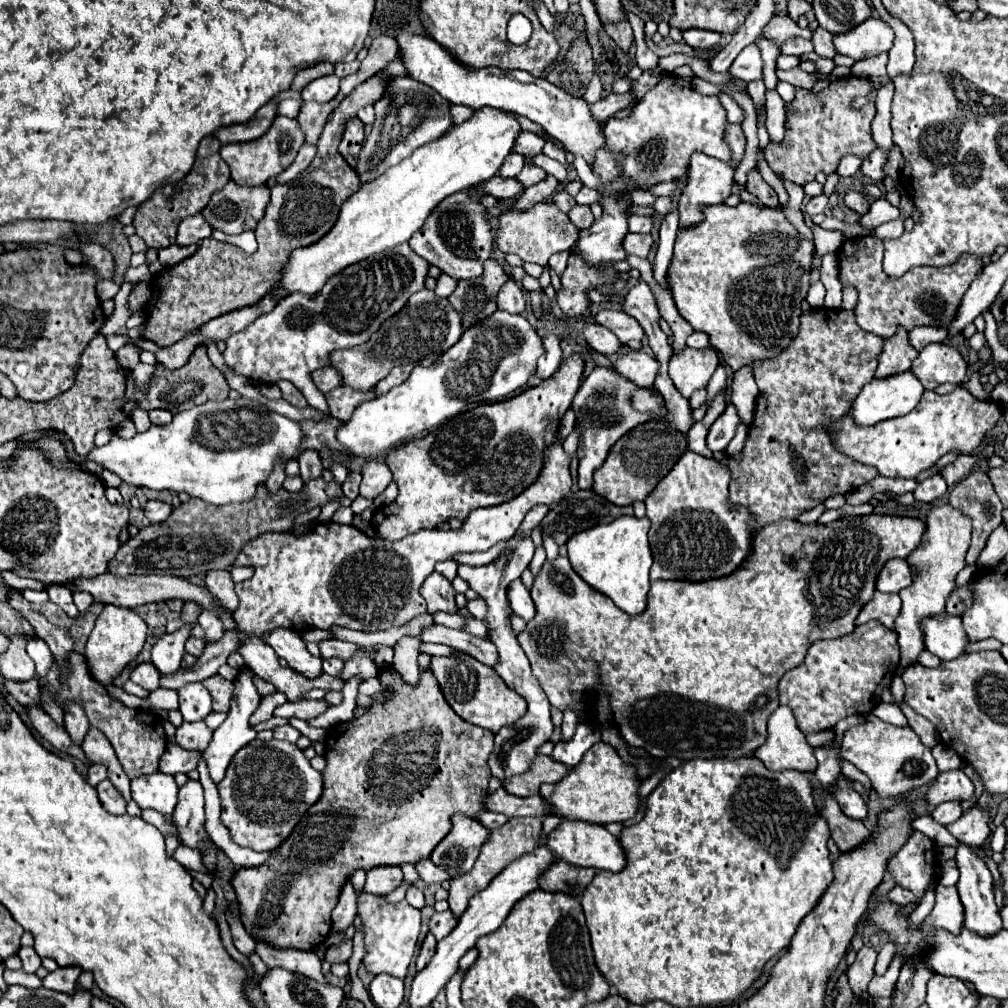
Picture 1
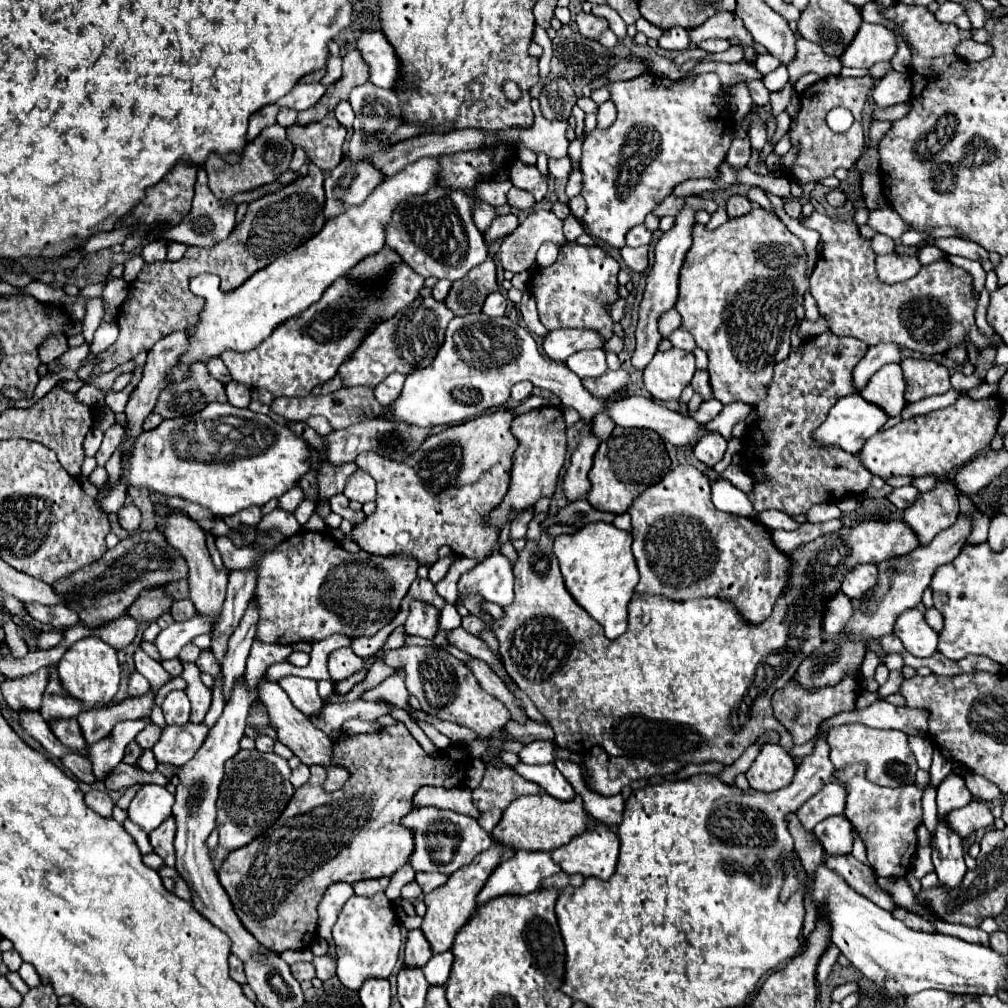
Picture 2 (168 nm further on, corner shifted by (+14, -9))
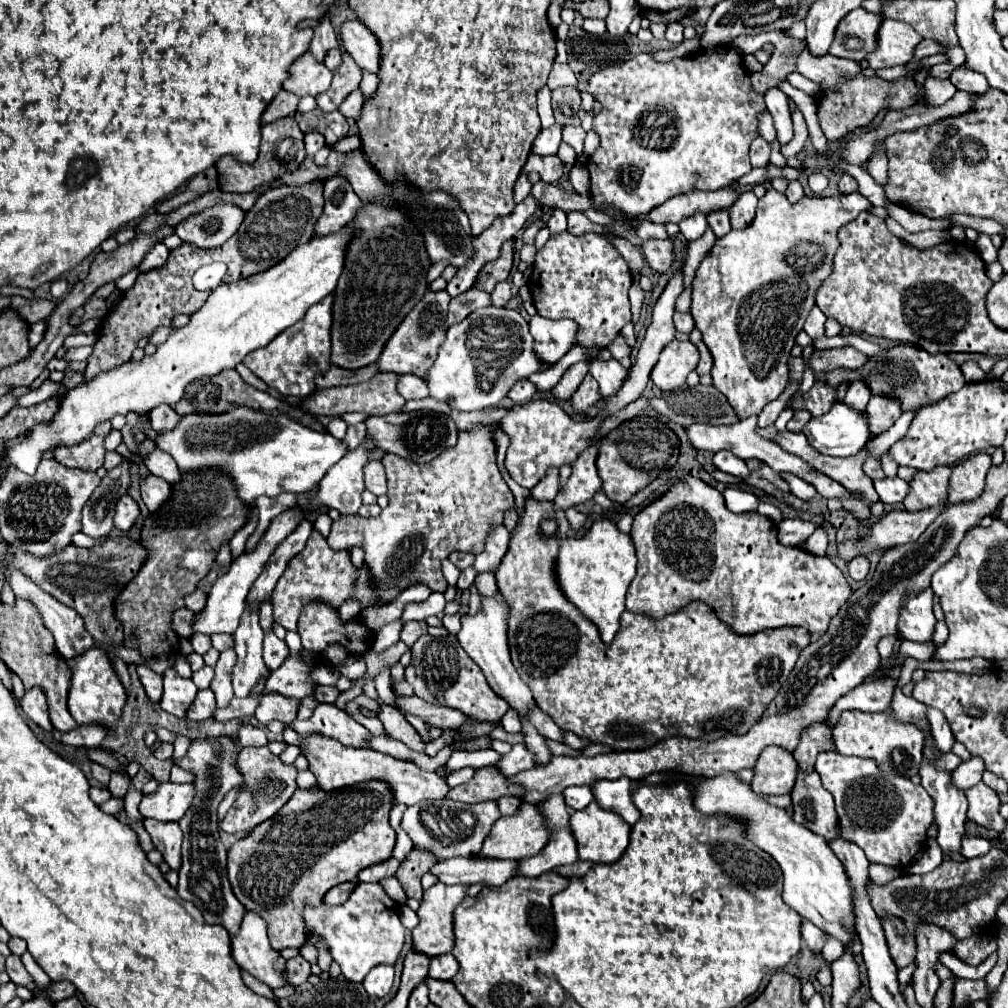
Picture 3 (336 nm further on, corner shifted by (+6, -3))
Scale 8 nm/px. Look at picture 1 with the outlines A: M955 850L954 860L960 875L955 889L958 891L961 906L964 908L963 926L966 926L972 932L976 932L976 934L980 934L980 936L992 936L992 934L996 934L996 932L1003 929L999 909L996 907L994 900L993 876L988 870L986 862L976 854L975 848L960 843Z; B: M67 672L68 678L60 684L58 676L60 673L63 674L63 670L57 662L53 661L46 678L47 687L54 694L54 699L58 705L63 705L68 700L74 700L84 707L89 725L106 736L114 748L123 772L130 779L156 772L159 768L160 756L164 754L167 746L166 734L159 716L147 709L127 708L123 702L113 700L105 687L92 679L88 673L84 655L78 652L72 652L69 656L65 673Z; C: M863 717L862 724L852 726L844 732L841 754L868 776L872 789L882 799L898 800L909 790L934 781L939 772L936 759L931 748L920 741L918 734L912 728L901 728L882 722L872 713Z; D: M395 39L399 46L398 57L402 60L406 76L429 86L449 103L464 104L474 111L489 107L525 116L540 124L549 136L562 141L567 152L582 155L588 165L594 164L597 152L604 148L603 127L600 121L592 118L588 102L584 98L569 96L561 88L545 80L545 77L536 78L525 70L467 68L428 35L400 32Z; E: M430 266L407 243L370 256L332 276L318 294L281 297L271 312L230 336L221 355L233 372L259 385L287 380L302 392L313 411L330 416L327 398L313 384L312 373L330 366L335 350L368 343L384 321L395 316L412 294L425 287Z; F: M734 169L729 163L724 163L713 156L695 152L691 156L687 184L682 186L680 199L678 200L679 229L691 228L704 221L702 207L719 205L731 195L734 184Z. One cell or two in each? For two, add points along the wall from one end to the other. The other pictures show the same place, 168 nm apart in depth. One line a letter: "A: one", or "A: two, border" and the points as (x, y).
A: one
B: one
C: one
D: one
E: one
F: one

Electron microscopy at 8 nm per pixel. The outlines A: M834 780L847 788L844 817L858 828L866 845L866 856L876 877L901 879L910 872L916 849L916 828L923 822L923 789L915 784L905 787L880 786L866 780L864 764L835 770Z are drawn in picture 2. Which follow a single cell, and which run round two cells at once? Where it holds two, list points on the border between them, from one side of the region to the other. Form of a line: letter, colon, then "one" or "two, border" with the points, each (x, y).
A: one

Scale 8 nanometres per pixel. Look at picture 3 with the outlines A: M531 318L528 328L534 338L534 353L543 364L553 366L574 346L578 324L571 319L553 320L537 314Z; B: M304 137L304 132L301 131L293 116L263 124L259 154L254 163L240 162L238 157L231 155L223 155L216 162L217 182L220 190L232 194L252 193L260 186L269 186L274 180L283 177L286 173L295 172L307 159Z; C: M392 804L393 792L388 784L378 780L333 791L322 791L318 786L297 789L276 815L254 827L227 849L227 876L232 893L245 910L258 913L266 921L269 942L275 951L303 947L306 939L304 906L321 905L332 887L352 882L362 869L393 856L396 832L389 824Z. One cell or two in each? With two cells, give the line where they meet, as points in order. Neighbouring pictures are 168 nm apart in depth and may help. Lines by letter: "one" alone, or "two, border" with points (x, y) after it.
A: one
B: one
C: one

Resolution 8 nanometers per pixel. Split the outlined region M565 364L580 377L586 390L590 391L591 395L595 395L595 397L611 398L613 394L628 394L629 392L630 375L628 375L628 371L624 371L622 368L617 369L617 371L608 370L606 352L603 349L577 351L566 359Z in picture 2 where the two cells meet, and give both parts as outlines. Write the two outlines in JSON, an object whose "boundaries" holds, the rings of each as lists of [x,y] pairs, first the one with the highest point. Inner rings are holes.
{"boundaries":[[[[603,349],[577,351],[566,359],[565,364],[580,380],[598,377],[607,370],[606,352]]],[[[622,368],[617,371],[607,369],[598,377],[587,377],[581,381],[591,395],[611,398],[613,394],[628,394],[628,387],[630,387],[630,375],[628,374],[628,371]]]]}

